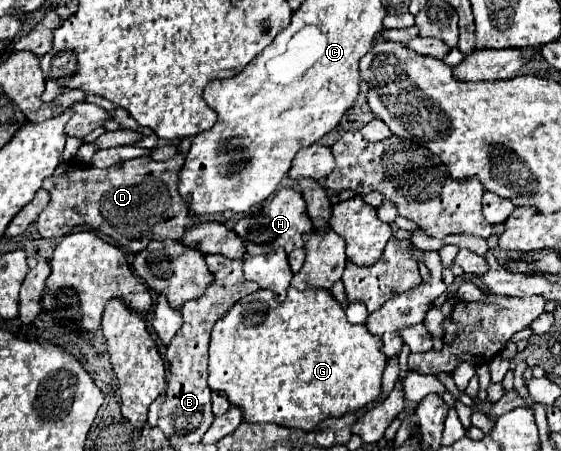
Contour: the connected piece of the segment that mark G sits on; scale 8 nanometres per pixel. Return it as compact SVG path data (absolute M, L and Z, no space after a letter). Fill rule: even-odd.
M260 289L242 301L234 303L212 329L210 339L210 389L228 395L230 403L242 407L248 423L276 423L314 431L324 419L342 417L372 403L380 395L382 371L386 355L380 339L364 325L352 325L346 319L344 307L326 289L298 291L288 289L288 297L278 303L268 289Z

